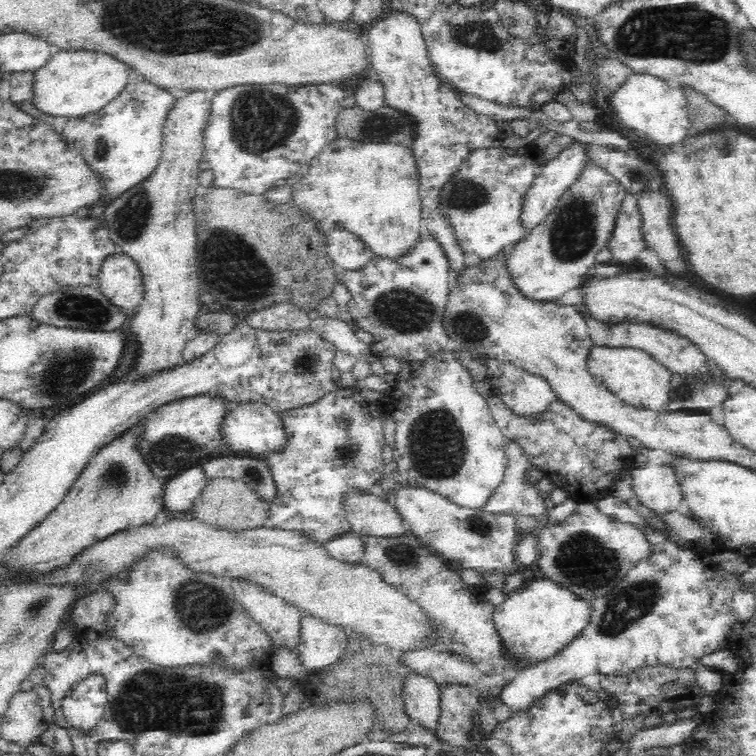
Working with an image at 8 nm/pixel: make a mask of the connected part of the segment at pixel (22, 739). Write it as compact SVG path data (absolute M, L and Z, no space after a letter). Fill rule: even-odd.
M45 681L33 687L13 694L3 712L2 737L24 746L36 742L56 724L50 688Z

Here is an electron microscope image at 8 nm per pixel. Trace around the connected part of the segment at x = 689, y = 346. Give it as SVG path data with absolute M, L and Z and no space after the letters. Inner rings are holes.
M602 320L608 330L608 336L604 338L604 346L612 348L628 347L639 348L655 357L660 364L675 374L694 374L698 375L709 368L709 361L705 354L682 332L676 332L674 328L664 328L662 324L656 324L654 320L626 320L614 322L614 320Z

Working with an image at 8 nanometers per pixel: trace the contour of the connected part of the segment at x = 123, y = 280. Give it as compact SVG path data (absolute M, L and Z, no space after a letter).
M119 252L110 255L100 268L99 289L124 314L134 314L145 293L142 273L136 261Z

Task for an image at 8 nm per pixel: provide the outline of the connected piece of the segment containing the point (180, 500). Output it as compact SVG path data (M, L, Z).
M200 463L170 477L163 486L164 508L173 513L189 512L194 499L202 493L209 480L203 464L200 466Z

